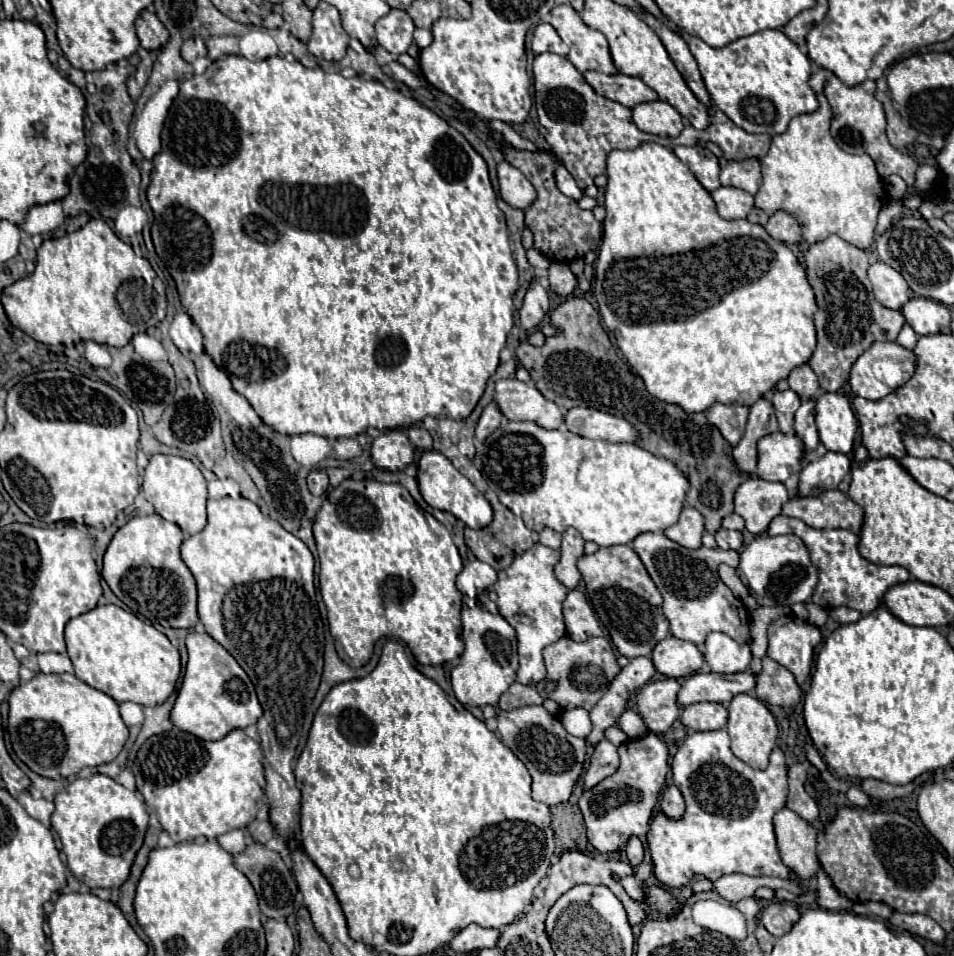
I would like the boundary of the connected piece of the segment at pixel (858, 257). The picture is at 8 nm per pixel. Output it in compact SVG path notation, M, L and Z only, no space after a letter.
M828 236L826 240L812 244L804 254L804 260L806 278L818 304L814 314L818 344L808 364L816 372L820 386L826 392L836 392L848 380L854 360L870 348L872 342L894 342L906 320L900 310L888 310L874 298L872 284L866 276L870 260L864 250L844 242L838 236Z

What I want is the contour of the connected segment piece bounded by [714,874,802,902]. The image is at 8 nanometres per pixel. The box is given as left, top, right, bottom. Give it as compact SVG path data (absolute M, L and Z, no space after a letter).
M728 874L714 882L714 890L728 902L738 902L742 898L754 896L756 888L760 888L760 886L768 886L772 890L786 889L794 894L802 893L802 889L797 883L780 880L780 878L752 878L746 874Z

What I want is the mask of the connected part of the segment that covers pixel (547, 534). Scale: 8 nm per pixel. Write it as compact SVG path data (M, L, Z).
M544 528L538 536L540 536L540 540L538 540L540 544L550 546L550 548L554 548L554 550L558 550L558 548L560 548L560 538L562 538L562 536L560 536L558 532L554 532L552 528Z

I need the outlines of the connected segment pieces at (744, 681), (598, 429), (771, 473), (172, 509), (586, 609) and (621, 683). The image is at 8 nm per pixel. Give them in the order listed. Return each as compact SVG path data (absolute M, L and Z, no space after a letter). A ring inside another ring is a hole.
M750 670L740 674L714 674L714 672L698 672L688 676L680 684L678 692L678 708L684 710L696 702L720 702L728 704L736 694L754 690L754 676Z
M594 408L568 410L564 424L570 432L584 438L600 438L606 442L640 442L640 432L628 420Z
M776 432L758 442L758 476L762 480L786 482L792 470L800 470L806 454L796 434Z
M154 454L142 476L142 492L162 518L178 524L184 534L198 534L206 526L206 478L192 460Z
M570 590L564 600L564 624L566 634L572 640L588 640L592 636L602 636L602 626L586 602L586 596L580 590Z
M632 658L628 666L624 666L618 676L612 680L608 692L600 698L600 702L590 710L592 718L592 734L588 736L588 742L596 746L604 738L604 730L614 726L620 714L628 708L628 700L636 692L636 688L642 688L652 680L656 674L656 668L650 658Z

